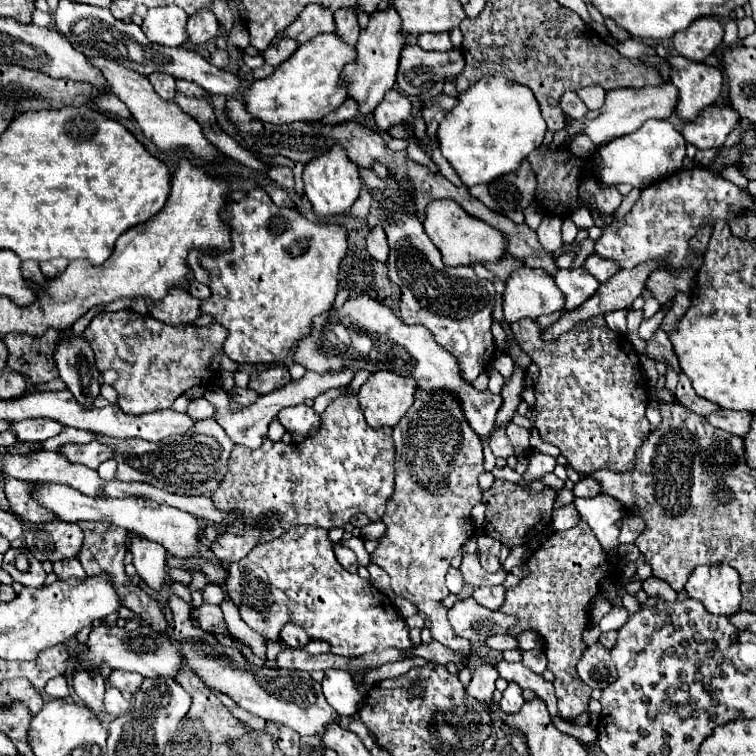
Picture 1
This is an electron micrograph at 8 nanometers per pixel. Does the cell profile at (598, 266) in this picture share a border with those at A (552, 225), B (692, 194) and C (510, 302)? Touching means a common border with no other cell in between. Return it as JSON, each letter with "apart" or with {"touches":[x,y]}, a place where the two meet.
{"A":"apart","B":{"touches":[609,258]},"C":"apart"}

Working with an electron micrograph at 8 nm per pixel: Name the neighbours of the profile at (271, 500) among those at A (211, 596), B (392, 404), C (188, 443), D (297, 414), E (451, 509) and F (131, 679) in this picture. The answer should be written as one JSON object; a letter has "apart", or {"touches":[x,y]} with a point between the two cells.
{"A":"apart","B":{"touches":[365,419]},"C":{"touches":[226,472]},"D":{"touches":[317,431]},"E":{"touches":[393,474]},"F":"apart"}

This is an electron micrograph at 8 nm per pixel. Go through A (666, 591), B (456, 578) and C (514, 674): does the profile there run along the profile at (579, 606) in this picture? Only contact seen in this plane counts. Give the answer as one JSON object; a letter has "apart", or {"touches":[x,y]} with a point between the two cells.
{"A":"apart","B":"apart","C":{"touches":[556,699]}}

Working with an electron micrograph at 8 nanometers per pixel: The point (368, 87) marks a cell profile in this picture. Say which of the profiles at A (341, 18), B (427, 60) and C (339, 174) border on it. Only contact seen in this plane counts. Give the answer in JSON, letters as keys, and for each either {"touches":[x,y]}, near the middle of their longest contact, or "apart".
{"A":{"touches":[358,38]},"B":{"touches":[398,64]},"C":"apart"}

